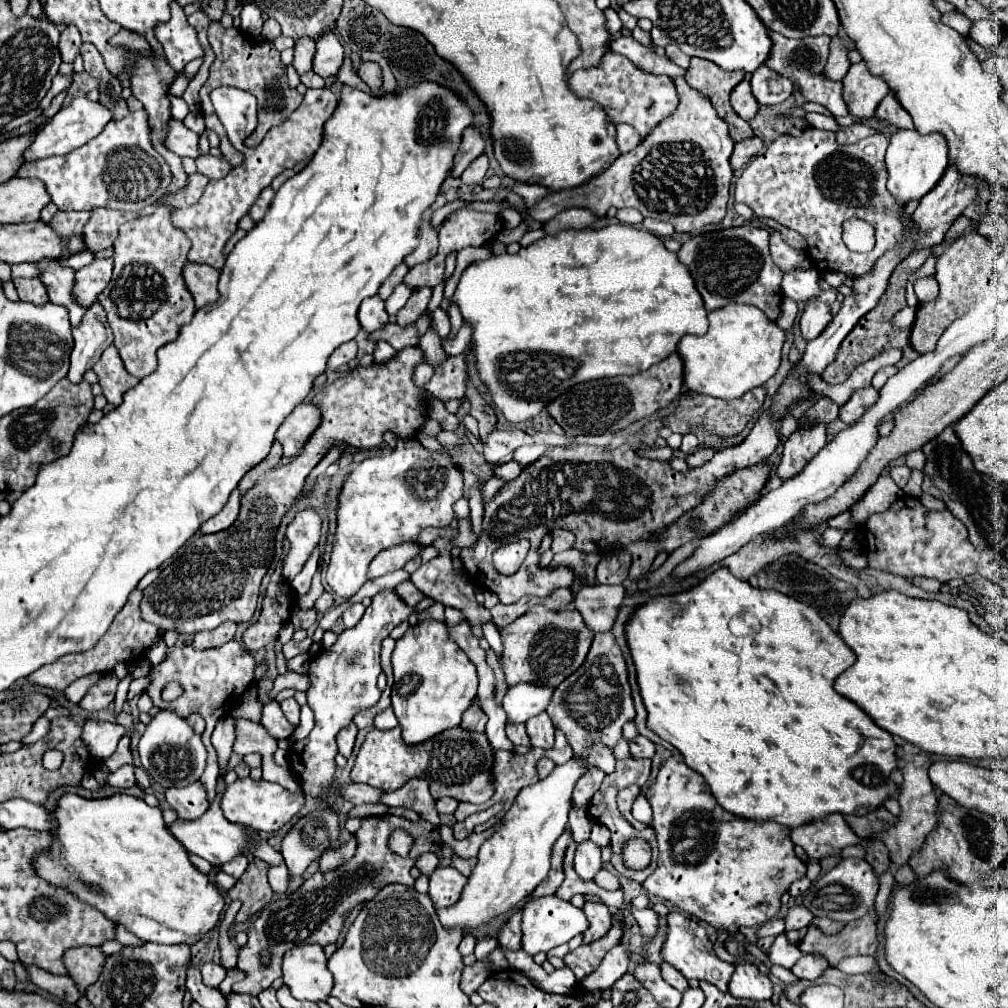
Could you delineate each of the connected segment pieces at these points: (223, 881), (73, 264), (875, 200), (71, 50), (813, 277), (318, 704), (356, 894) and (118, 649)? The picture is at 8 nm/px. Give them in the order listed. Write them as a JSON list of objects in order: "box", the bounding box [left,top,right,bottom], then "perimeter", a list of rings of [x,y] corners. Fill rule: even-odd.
[{"box":[214,871,237,891],"perimeter":[[[220,871],[214,875],[214,882],[219,889],[228,891],[236,884],[237,880],[225,872]]]},{"box":[61,252,93,270],"perimeter":[[[81,252],[81,256],[71,256],[67,262],[61,262],[61,266],[73,268],[73,270],[81,270],[83,266],[87,266],[93,260],[91,252]]]},{"box":[735,128,915,278],"perimeter":[[[805,128],[799,138],[779,136],[761,156],[753,158],[747,164],[747,168],[735,182],[735,202],[747,204],[755,212],[755,216],[773,218],[781,226],[799,232],[809,242],[809,256],[819,270],[843,272],[849,278],[863,276],[873,268],[875,260],[883,256],[883,252],[895,248],[895,244],[903,248],[903,252],[909,252],[915,242],[915,232],[911,232],[911,240],[903,240],[903,234],[909,228],[909,218],[903,216],[903,208],[895,208],[895,200],[891,200],[891,194],[885,188],[887,172],[883,168],[883,156],[887,146],[889,146],[889,138],[885,134],[873,134],[849,146],[839,146],[835,142],[833,132],[825,132],[817,128]],[[853,216],[869,222],[875,228],[877,244],[871,252],[859,254],[845,248],[841,238],[841,226],[845,220]]]},{"box":[59,26,83,62],"perimeter":[[[67,26],[61,32],[61,42],[59,42],[59,50],[61,50],[61,58],[63,62],[73,62],[75,56],[79,54],[79,46],[83,44],[81,34],[75,26]]]},{"box":[781,270,819,302],"perimeter":[[[791,270],[785,272],[781,290],[785,296],[793,298],[795,302],[809,302],[811,298],[819,296],[819,278],[817,270]]]},{"box":[289,592,413,796],"perimeter":[[[381,592],[373,596],[371,606],[367,606],[363,620],[359,620],[357,626],[353,626],[351,630],[343,630],[331,648],[325,648],[311,660],[311,688],[307,692],[307,704],[315,712],[315,728],[305,740],[295,742],[289,748],[291,770],[293,774],[301,776],[301,788],[305,794],[319,796],[335,786],[335,736],[339,730],[351,724],[357,712],[371,708],[379,700],[381,690],[377,688],[377,676],[381,674],[381,642],[399,622],[407,620],[411,614],[413,608],[407,606],[399,596],[395,596],[395,592]]]},{"box":[233,814,443,996],"perimeter":[[[389,814],[363,818],[361,828],[357,830],[357,838],[359,838],[357,852],[351,860],[347,860],[345,864],[341,864],[335,870],[327,870],[327,872],[315,870],[313,876],[309,876],[295,892],[267,904],[261,910],[261,914],[257,916],[257,920],[253,920],[247,926],[249,940],[239,950],[239,964],[237,964],[237,968],[241,972],[245,972],[245,980],[235,984],[233,992],[259,996],[265,988],[269,988],[273,984],[273,980],[281,978],[281,960],[289,948],[295,948],[295,946],[301,946],[307,942],[315,942],[321,946],[335,944],[339,938],[339,932],[345,924],[345,918],[349,916],[349,912],[355,906],[369,902],[383,886],[389,884],[389,880],[393,880],[393,882],[409,880],[409,870],[413,868],[415,860],[425,852],[439,854],[441,844],[443,844],[437,826],[433,826],[425,820],[411,822],[411,820],[405,820],[399,816],[389,816]],[[395,828],[405,828],[415,838],[415,846],[411,848],[407,858],[399,858],[397,854],[393,854],[387,848],[387,838]],[[263,948],[269,948],[273,952],[273,962],[267,968],[259,962],[259,952]]]},{"box":[27,590,159,692],"perimeter":[[[133,590],[125,608],[115,616],[111,628],[101,636],[101,640],[87,652],[75,652],[75,654],[65,654],[59,660],[39,668],[37,672],[33,672],[31,676],[27,676],[29,684],[35,686],[43,686],[43,688],[51,688],[51,690],[59,690],[63,692],[71,682],[89,676],[89,674],[107,674],[115,668],[115,664],[123,662],[123,664],[133,664],[139,658],[145,656],[147,648],[155,642],[155,638],[159,636],[159,628],[155,624],[147,624],[141,620],[141,612],[139,612],[139,602],[143,598],[143,590]]]}]

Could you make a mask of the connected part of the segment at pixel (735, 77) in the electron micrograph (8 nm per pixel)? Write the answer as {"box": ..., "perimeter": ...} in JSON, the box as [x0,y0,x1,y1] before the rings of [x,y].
{"box":[685,58,755,142],"perimeter":[[[691,58],[691,64],[685,72],[687,84],[693,90],[705,94],[713,102],[717,116],[729,126],[729,134],[735,142],[755,136],[751,126],[745,120],[739,120],[739,116],[735,116],[735,112],[729,104],[729,94],[743,80],[743,76],[745,76],[745,72],[741,72],[741,70],[727,72],[727,70],[719,68],[717,64],[707,62],[703,58]]]}

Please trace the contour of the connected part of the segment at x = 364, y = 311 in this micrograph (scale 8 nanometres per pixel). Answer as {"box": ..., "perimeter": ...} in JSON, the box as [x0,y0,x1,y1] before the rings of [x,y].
{"box":[359,294,389,332],"perimeter":[[[377,294],[363,300],[363,304],[359,308],[359,322],[367,332],[375,332],[389,322],[385,302]]]}

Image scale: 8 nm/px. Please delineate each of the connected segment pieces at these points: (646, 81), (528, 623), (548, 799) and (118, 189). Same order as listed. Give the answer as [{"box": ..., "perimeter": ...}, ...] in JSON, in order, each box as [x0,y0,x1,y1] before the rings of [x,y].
[{"box":[569,52,679,138],"perimeter":[[[609,52],[599,68],[573,72],[569,86],[575,90],[577,96],[599,102],[607,112],[607,116],[613,120],[613,124],[625,122],[633,126],[641,134],[641,138],[645,138],[645,134],[653,128],[653,124],[659,124],[659,120],[675,112],[679,104],[675,98],[675,86],[671,84],[669,76],[653,76],[641,72],[625,56],[617,52]]]},{"box":[499,604,593,686],"perimeter":[[[573,604],[561,610],[535,606],[507,628],[501,628],[501,640],[505,648],[499,660],[505,670],[507,684],[531,682],[557,686],[583,664],[593,642],[593,632],[585,626],[583,616]]]},{"box":[437,742,615,930],"perimeter":[[[595,742],[581,756],[573,756],[565,764],[555,766],[555,770],[547,778],[519,792],[513,806],[505,812],[501,828],[481,844],[477,866],[463,890],[459,904],[437,908],[437,916],[445,928],[457,926],[475,930],[479,926],[485,926],[499,914],[509,912],[509,908],[525,900],[537,888],[537,884],[547,878],[551,848],[567,828],[567,814],[571,810],[571,794],[575,782],[583,776],[585,770],[591,768],[599,768],[605,774],[611,774],[615,770],[613,750],[601,742]]]},{"box":[17,110,171,212],"perimeter":[[[143,110],[111,120],[95,140],[69,152],[67,156],[51,156],[23,164],[17,176],[45,182],[47,192],[59,210],[113,208],[139,212],[145,206],[155,204],[171,182],[163,156],[151,148],[151,138],[147,136],[147,116],[143,116]]]}]

